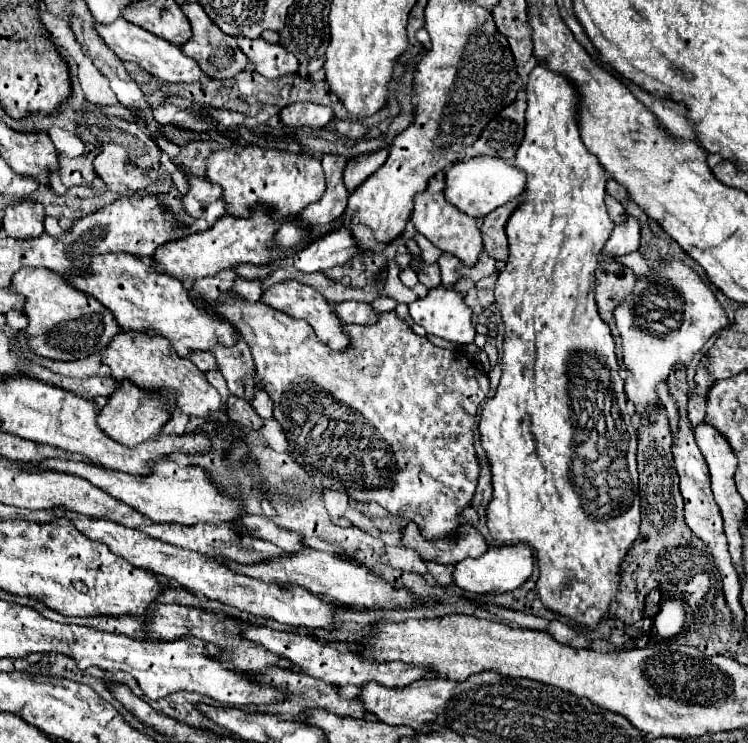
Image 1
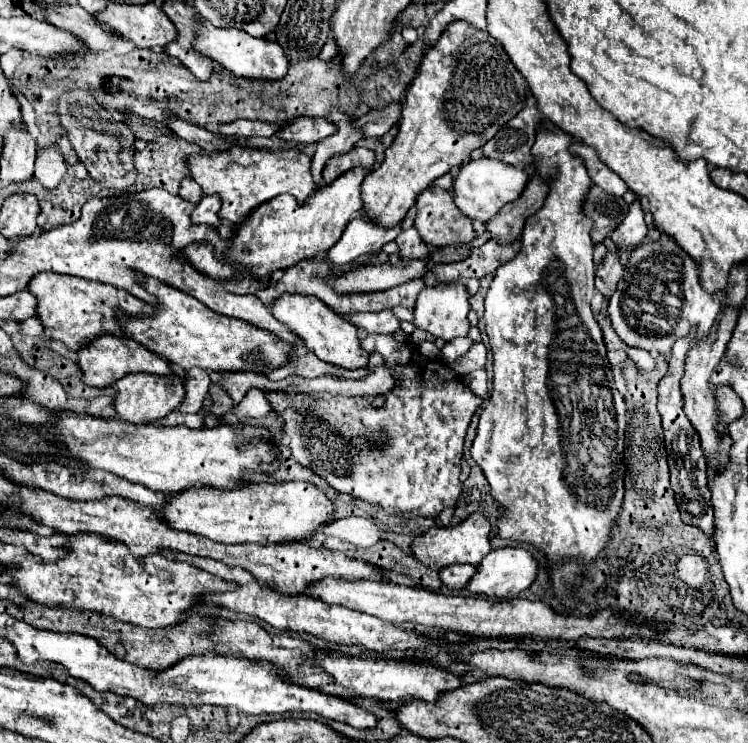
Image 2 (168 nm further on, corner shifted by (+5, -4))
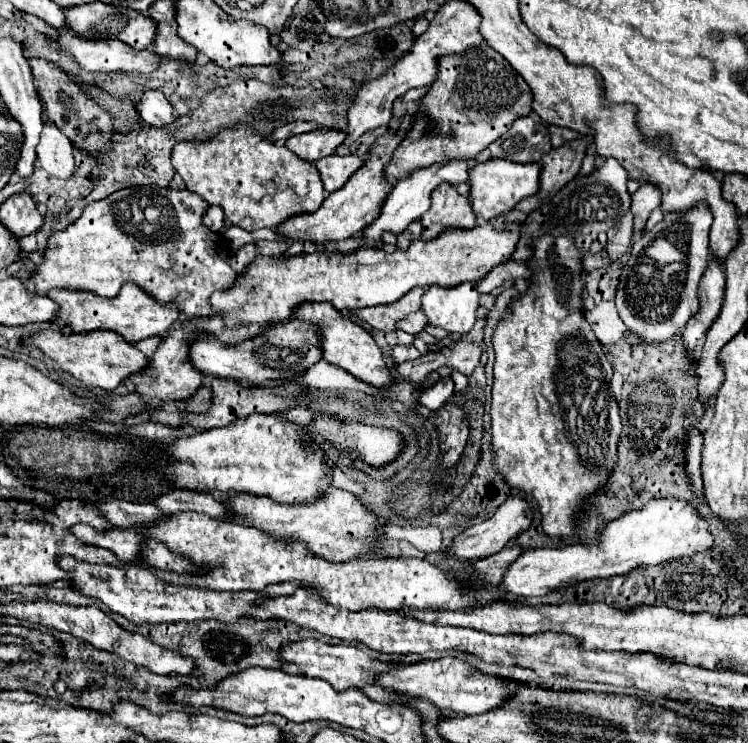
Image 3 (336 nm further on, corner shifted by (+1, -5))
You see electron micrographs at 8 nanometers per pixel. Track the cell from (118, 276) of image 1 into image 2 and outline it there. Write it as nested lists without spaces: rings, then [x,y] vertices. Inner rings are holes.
[[[140,279],[142,287],[158,295],[158,305],[154,317],[134,317],[120,319],[124,333],[142,343],[146,349],[156,351],[160,357],[182,367],[184,371],[192,367],[210,371],[254,371],[270,373],[282,367],[290,359],[290,345],[278,339],[274,333],[254,327],[252,323],[238,321],[234,317],[224,317],[208,309],[204,303],[190,295],[182,295],[174,287],[168,287],[156,279]]]

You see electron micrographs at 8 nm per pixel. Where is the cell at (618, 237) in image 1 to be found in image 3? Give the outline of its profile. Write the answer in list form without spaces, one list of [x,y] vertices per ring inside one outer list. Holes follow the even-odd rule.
[[[642,184],[640,190],[632,196],[632,214],[634,214],[634,234],[640,236],[644,232],[644,224],[654,208],[660,206],[658,188],[652,184]]]

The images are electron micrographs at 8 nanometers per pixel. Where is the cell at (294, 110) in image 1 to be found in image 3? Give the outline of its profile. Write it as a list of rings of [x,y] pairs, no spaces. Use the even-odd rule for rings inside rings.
[[[318,128],[312,132],[296,134],[286,140],[286,148],[292,150],[296,156],[316,162],[318,158],[330,156],[346,138],[346,132],[342,130],[330,130],[330,128]]]

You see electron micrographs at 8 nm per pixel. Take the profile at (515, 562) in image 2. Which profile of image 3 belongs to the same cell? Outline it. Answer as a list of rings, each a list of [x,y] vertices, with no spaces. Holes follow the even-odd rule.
[[[674,498],[650,500],[646,508],[626,512],[620,520],[606,524],[598,544],[572,544],[564,548],[536,548],[522,552],[516,562],[508,564],[500,586],[516,596],[544,596],[554,588],[564,588],[580,580],[628,574],[638,566],[654,566],[666,560],[694,556],[712,546],[714,538],[708,532],[708,524],[698,516],[690,502]]]

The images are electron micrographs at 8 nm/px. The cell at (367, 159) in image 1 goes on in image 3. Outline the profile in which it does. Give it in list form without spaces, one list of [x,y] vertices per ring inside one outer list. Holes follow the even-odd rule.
[[[330,154],[326,158],[316,160],[316,168],[322,176],[324,188],[328,192],[334,192],[338,188],[342,188],[346,184],[346,180],[364,164],[366,160],[354,154],[346,154],[346,156],[338,156],[338,154]]]

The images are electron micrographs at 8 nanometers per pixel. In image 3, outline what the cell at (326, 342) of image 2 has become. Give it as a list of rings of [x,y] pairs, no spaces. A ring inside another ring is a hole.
[[[304,302],[294,308],[292,318],[298,318],[306,324],[312,324],[320,330],[318,338],[322,342],[320,348],[322,348],[322,358],[326,362],[350,372],[352,376],[356,376],[368,384],[374,384],[374,386],[386,386],[388,382],[394,380],[392,372],[384,364],[382,350],[376,346],[372,336],[358,322],[342,318],[342,314],[334,306],[330,306],[328,302]]]

